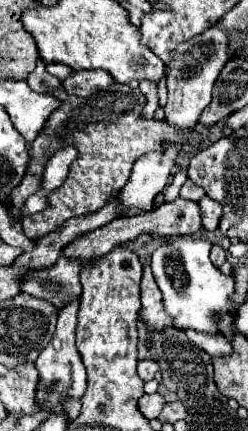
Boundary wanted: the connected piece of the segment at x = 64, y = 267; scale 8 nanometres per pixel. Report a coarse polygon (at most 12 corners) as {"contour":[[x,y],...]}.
{"contour":[[59,257],[23,275],[19,289],[57,311],[81,297],[79,269]]}

